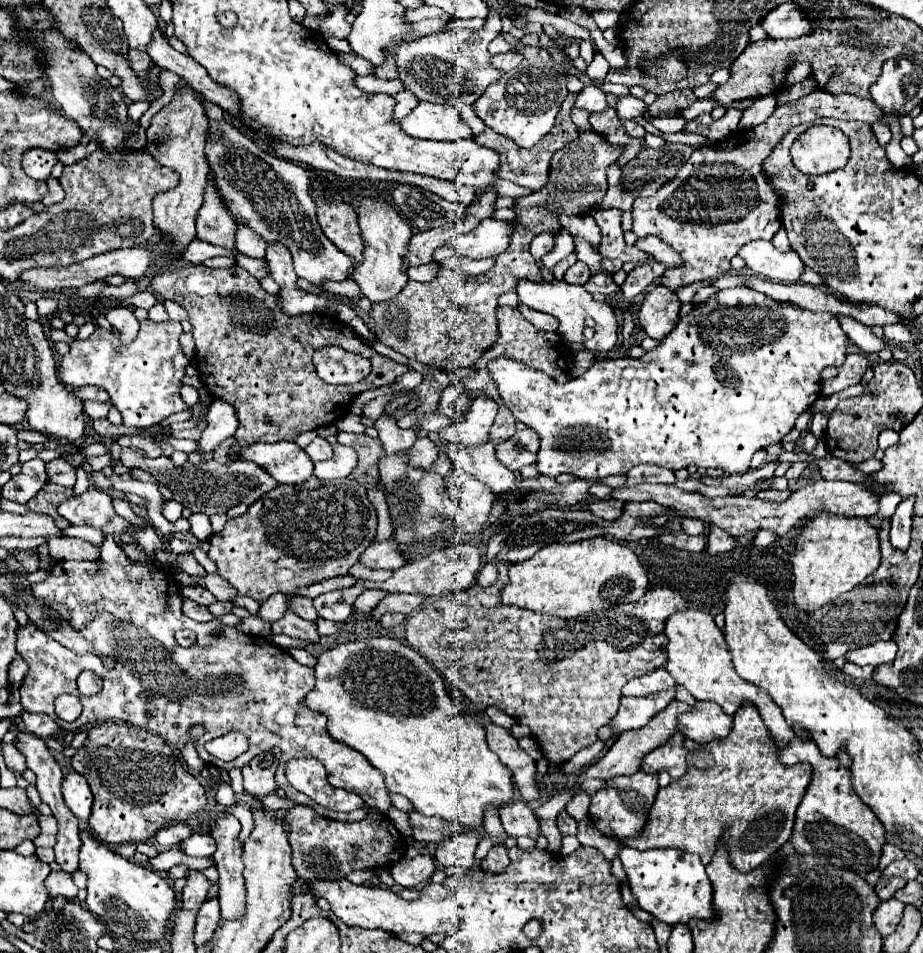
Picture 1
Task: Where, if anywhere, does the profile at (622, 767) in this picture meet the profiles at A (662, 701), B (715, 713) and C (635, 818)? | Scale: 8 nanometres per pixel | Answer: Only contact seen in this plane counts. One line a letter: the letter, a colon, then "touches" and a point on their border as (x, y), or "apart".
A: touches (648, 721)
B: touches (679, 716)
C: touches (624, 774)

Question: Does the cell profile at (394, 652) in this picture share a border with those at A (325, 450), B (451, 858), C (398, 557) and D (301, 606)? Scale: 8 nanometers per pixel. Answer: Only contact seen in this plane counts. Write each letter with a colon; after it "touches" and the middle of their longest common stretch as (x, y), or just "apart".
A: apart
B: touches (466, 831)
C: apart
D: apart

